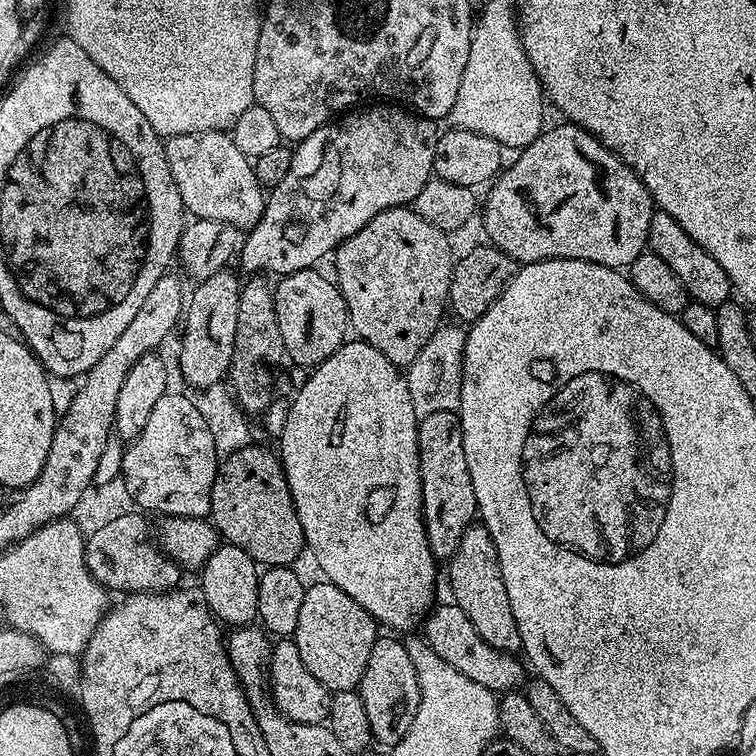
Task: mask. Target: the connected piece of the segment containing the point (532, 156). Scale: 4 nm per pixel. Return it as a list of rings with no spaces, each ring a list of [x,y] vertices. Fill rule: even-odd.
[[[560,123],[564,124],[541,131],[539,138],[523,148],[517,155],[520,157],[496,177],[488,201],[482,204],[484,232],[492,239],[491,247],[502,250],[520,266],[539,260],[581,260],[617,270],[627,269],[648,248],[654,211],[652,195],[636,171],[598,137],[574,123]]]

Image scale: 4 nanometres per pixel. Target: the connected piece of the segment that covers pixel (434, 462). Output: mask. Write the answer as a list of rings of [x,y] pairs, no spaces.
[[[455,411],[436,413],[419,420],[416,433],[426,538],[437,561],[447,562],[455,556],[462,534],[478,516],[474,482],[470,482],[470,466],[466,466],[466,450],[462,446],[462,422]]]

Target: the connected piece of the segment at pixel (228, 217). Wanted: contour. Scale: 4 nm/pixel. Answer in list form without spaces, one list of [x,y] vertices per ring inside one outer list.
[[[227,131],[169,136],[164,140],[164,153],[170,166],[170,174],[174,178],[174,186],[178,186],[178,194],[182,194],[185,213],[191,214],[198,220],[232,223],[241,230],[250,230],[260,221],[264,213],[266,189],[260,185],[254,174],[253,161],[246,154],[242,154],[238,146],[234,146]]]

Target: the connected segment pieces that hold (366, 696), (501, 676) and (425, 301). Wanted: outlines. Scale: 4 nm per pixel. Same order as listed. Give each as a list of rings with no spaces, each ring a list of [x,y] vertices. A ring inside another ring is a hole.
[[[392,634],[377,635],[358,691],[362,706],[366,706],[366,718],[370,721],[373,741],[377,745],[380,743],[385,746],[397,744],[406,734],[406,730],[410,730],[410,722],[414,722],[414,714],[418,714],[420,701],[418,674],[414,674],[414,662],[410,662],[410,654],[403,639]]]
[[[454,602],[447,603],[437,605],[425,619],[422,626],[425,643],[466,678],[473,679],[480,686],[486,686],[492,692],[503,694],[521,687],[526,675],[524,676],[524,670],[518,660],[520,658],[511,652],[494,650],[488,643],[483,642],[462,608]]]
[[[401,206],[382,210],[358,234],[344,241],[334,253],[336,276],[334,283],[340,289],[342,298],[348,307],[348,322],[351,331],[359,339],[366,341],[374,350],[386,354],[391,364],[409,366],[418,358],[423,346],[430,341],[446,316],[449,307],[448,291],[452,281],[454,255],[448,245],[449,233],[438,226],[426,222],[410,206]]]

